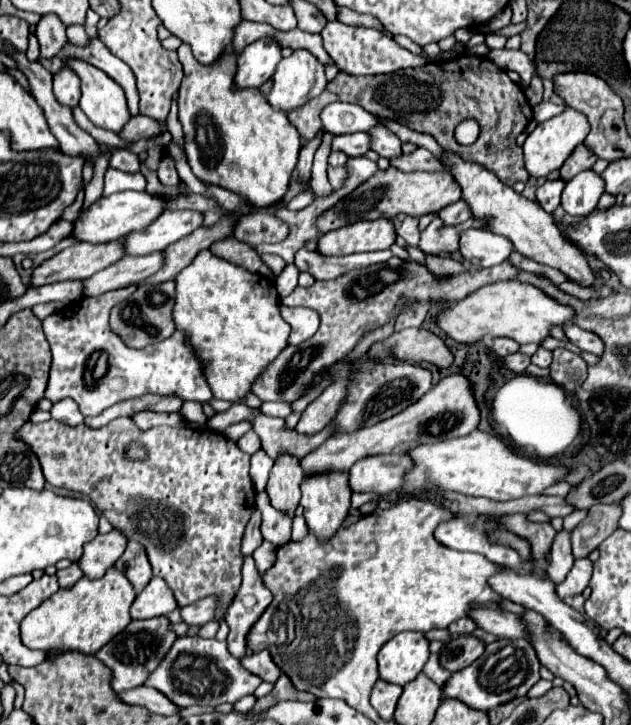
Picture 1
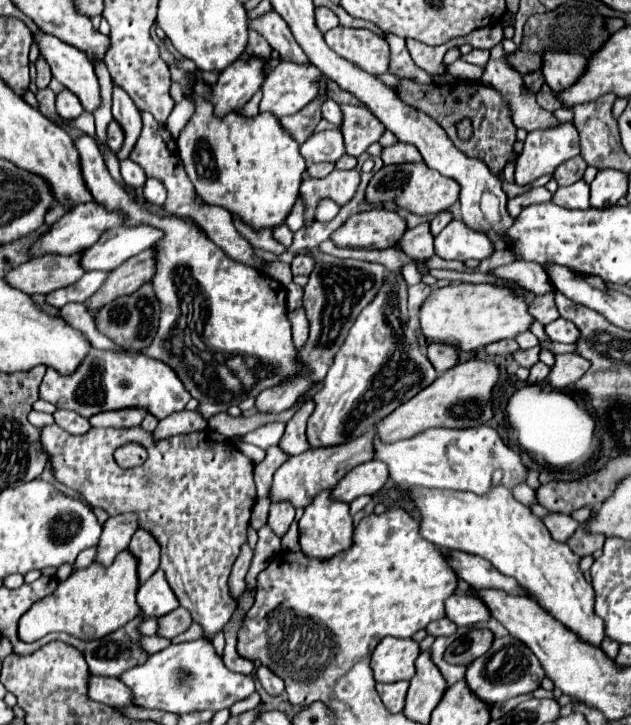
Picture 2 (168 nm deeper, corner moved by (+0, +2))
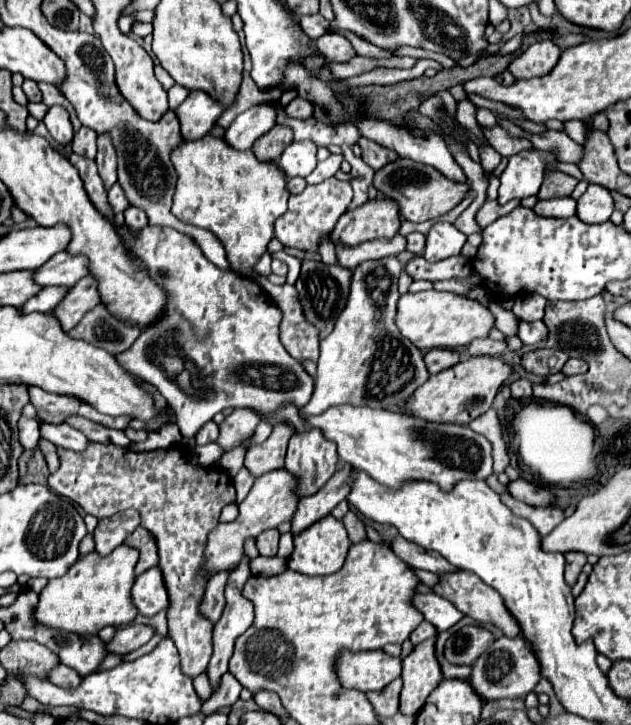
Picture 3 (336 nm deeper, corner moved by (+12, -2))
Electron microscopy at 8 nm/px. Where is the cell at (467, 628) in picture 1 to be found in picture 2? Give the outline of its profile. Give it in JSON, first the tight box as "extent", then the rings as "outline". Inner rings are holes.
{"extent":[426,618,458,638],"outline":[[[440,618],[440,620],[436,620],[436,622],[432,622],[432,624],[426,626],[426,632],[432,634],[432,636],[436,636],[436,638],[438,636],[450,636],[456,630],[458,630],[458,626],[450,618]]]}

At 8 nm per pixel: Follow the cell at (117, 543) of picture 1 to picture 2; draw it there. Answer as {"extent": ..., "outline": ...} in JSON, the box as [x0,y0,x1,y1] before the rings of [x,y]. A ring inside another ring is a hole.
{"extent":[94,514,136,566],"outline":[[[118,514],[106,520],[94,562],[100,566],[108,566],[116,554],[128,548],[132,534],[136,532],[136,516],[134,514]]]}

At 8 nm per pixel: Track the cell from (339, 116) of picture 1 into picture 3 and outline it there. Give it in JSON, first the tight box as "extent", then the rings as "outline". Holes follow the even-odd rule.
{"extent":[284,96,312,118],"outline":[[[296,96],[292,102],[288,102],[284,106],[284,112],[286,112],[286,116],[292,116],[292,118],[310,118],[312,116],[312,104],[306,98]]]}

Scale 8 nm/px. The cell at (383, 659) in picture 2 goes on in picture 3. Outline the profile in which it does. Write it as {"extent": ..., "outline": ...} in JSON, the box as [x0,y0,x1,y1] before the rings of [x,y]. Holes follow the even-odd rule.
{"extent":[334,650,400,690],"outline":[[[340,650],[334,662],[338,682],[348,690],[382,690],[400,676],[400,658],[392,658],[382,650],[350,652]]]}

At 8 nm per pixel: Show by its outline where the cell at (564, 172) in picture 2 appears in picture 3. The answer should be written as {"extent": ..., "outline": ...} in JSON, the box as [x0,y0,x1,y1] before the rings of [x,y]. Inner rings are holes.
{"extent":[538,172,578,200],"outline":[[[550,172],[546,174],[542,188],[538,192],[538,200],[550,200],[550,198],[564,198],[570,196],[572,190],[576,188],[578,180],[564,174],[564,172]]]}

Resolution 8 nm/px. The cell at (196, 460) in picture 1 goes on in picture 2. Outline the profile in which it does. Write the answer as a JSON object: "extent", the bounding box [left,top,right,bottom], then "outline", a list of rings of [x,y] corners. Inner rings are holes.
{"extent":[40,424,256,640],"outline":[[[50,424],[42,428],[40,442],[50,456],[52,476],[56,482],[80,492],[92,508],[102,508],[110,516],[132,512],[138,518],[138,528],[148,530],[156,538],[162,548],[160,568],[164,570],[172,592],[176,594],[180,606],[190,610],[194,622],[202,624],[204,638],[212,640],[212,636],[224,628],[224,622],[232,618],[232,610],[236,608],[236,600],[230,594],[228,576],[240,546],[246,542],[246,530],[250,526],[250,514],[256,502],[254,462],[244,456],[230,438],[210,428],[154,440],[154,434],[146,432],[142,426],[90,428],[88,434],[72,436],[60,430],[60,426]],[[126,442],[138,442],[146,446],[148,460],[142,466],[122,470],[116,464],[112,454]]]}

